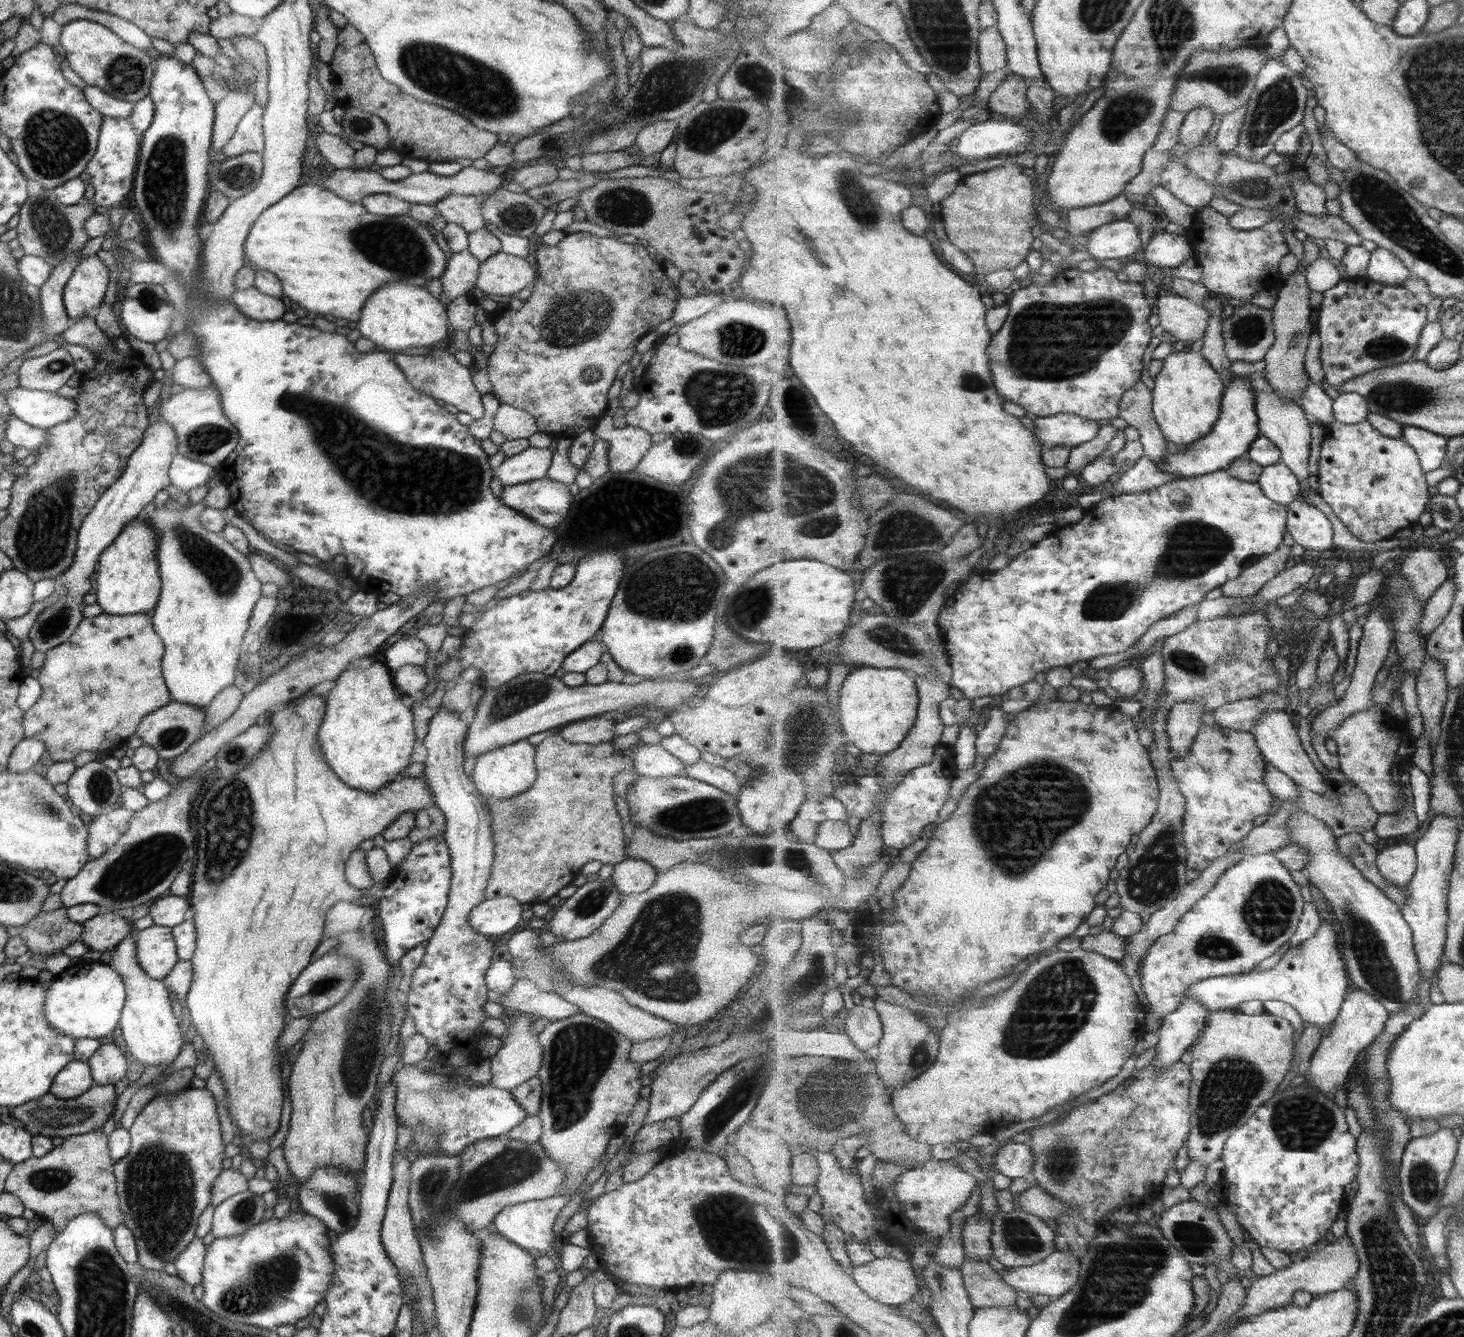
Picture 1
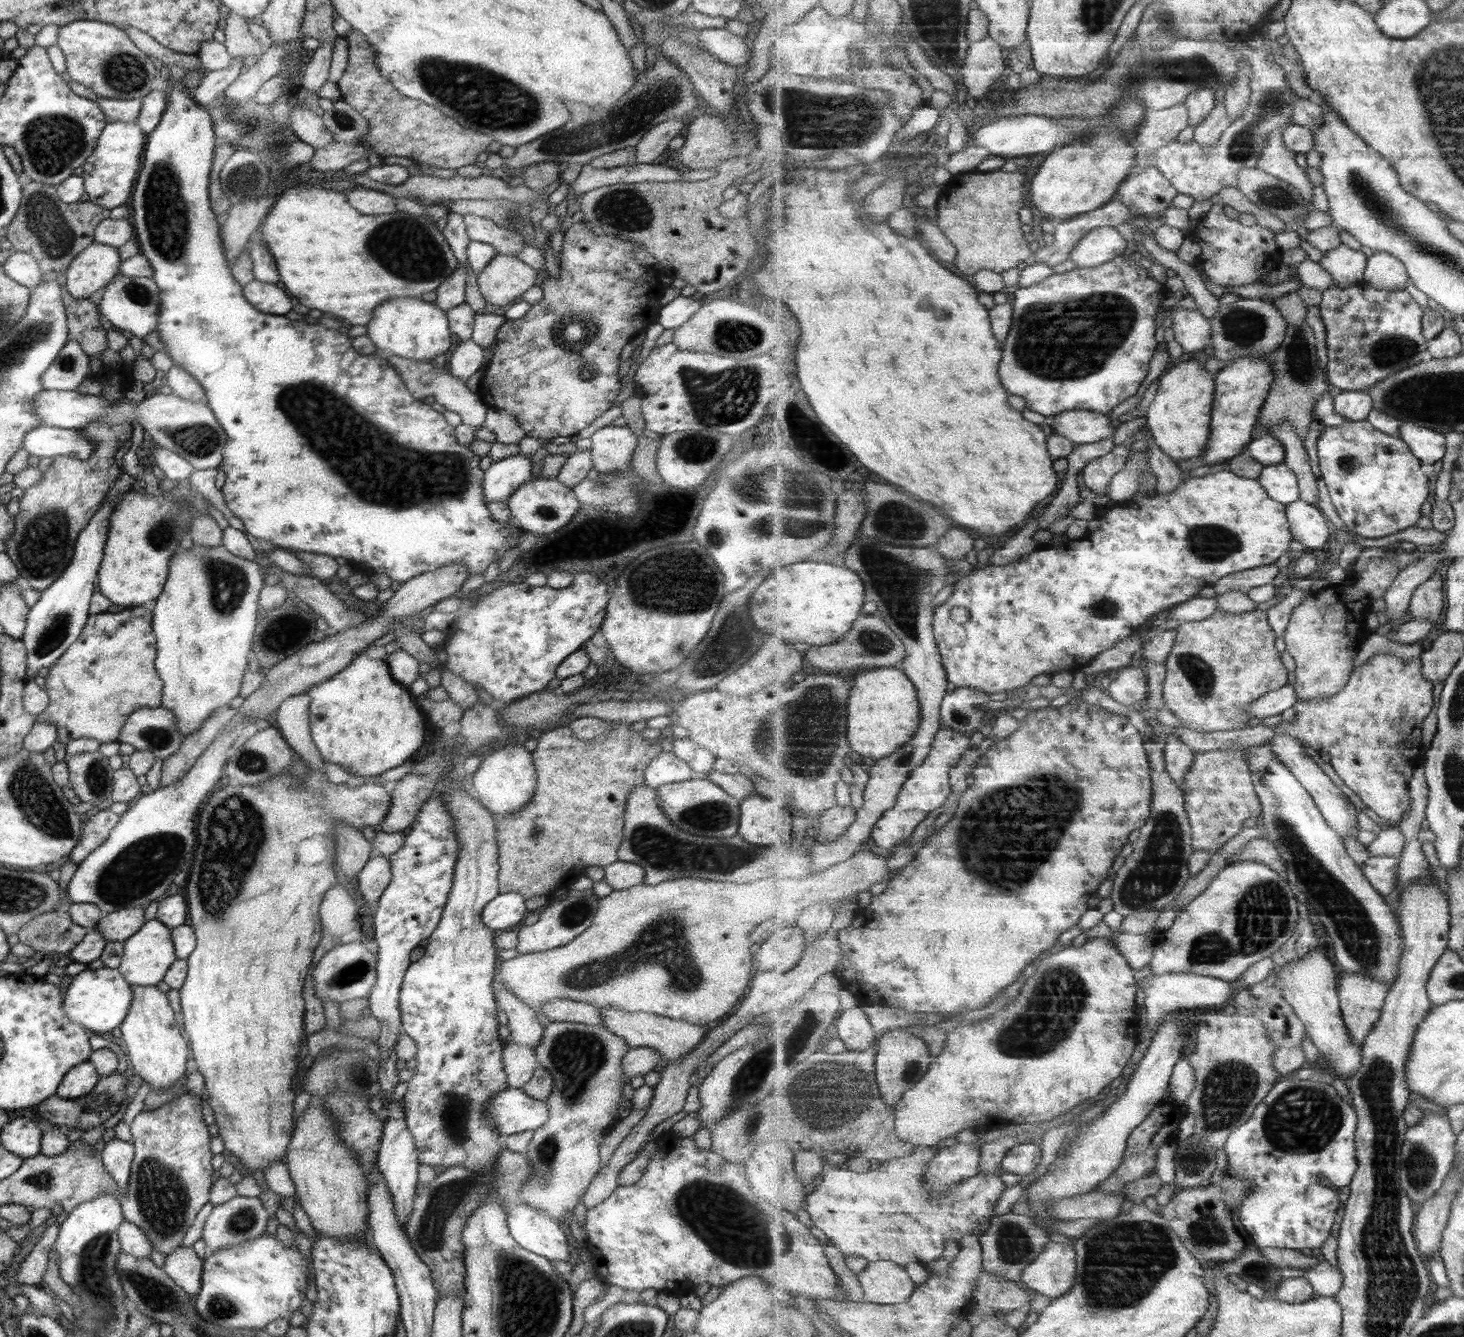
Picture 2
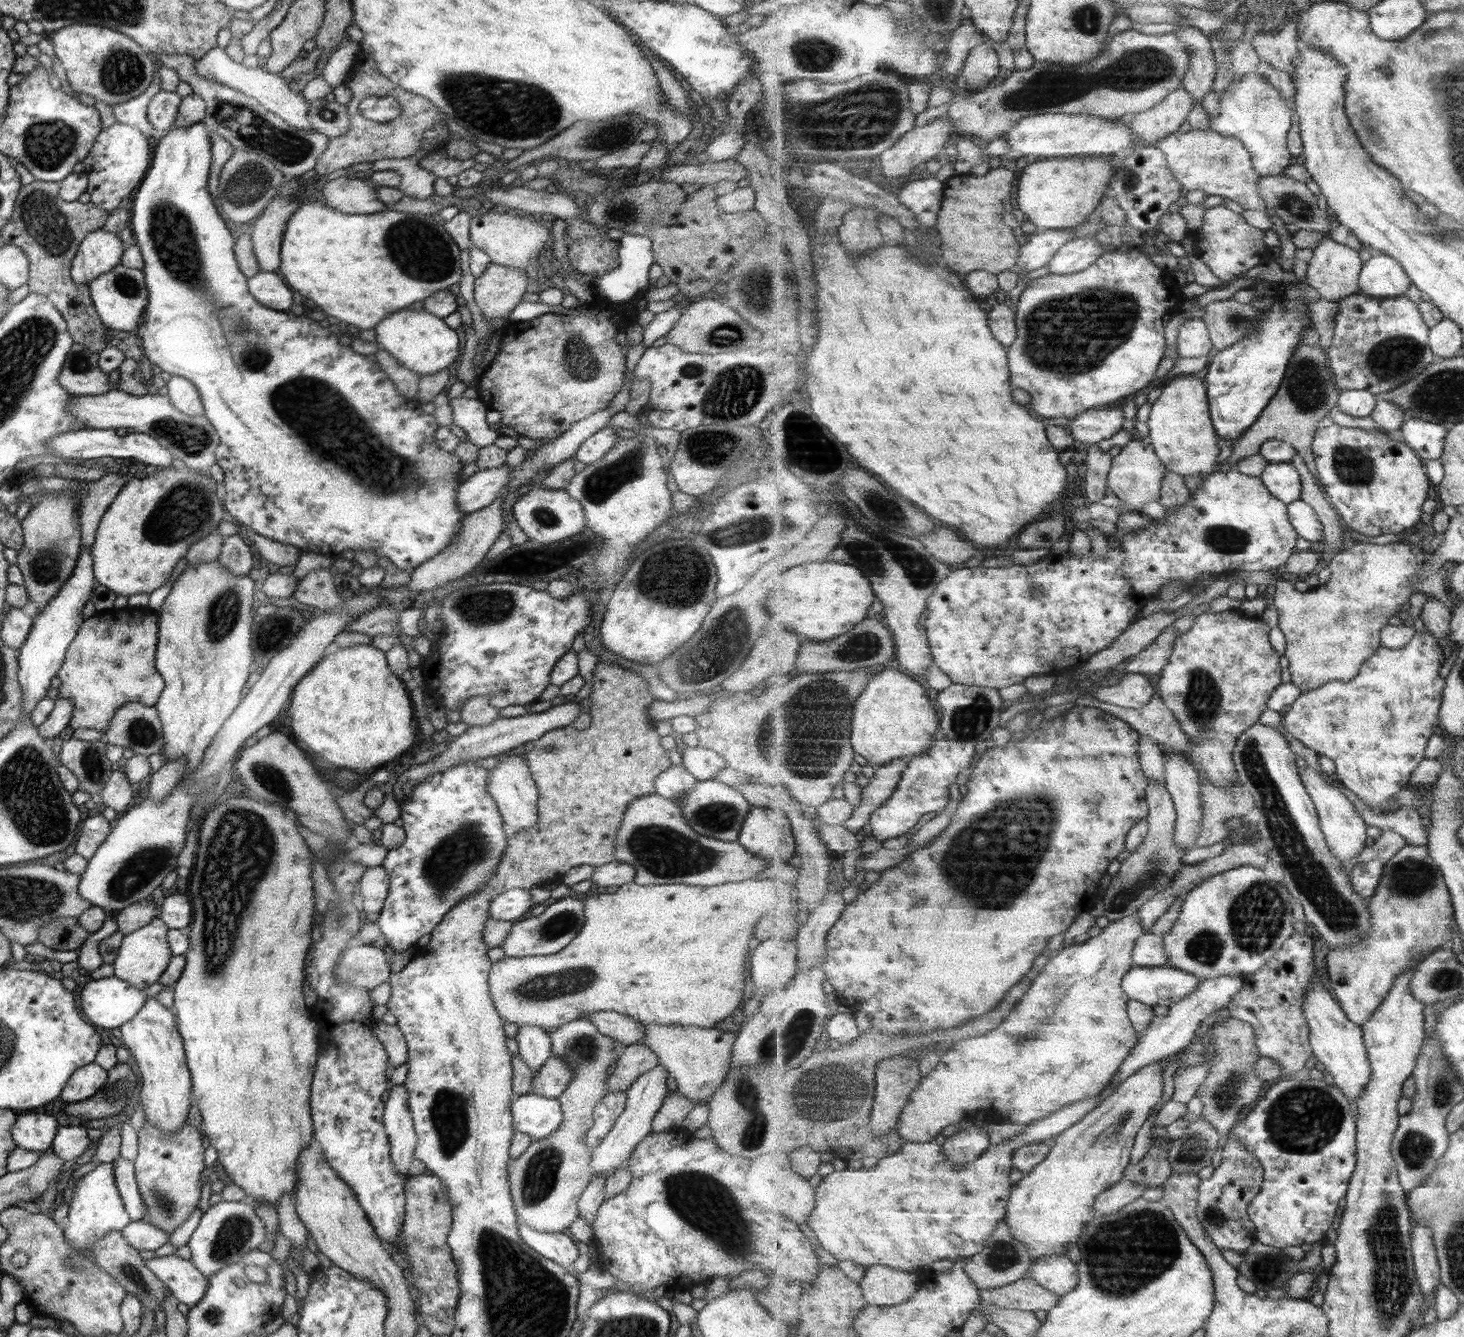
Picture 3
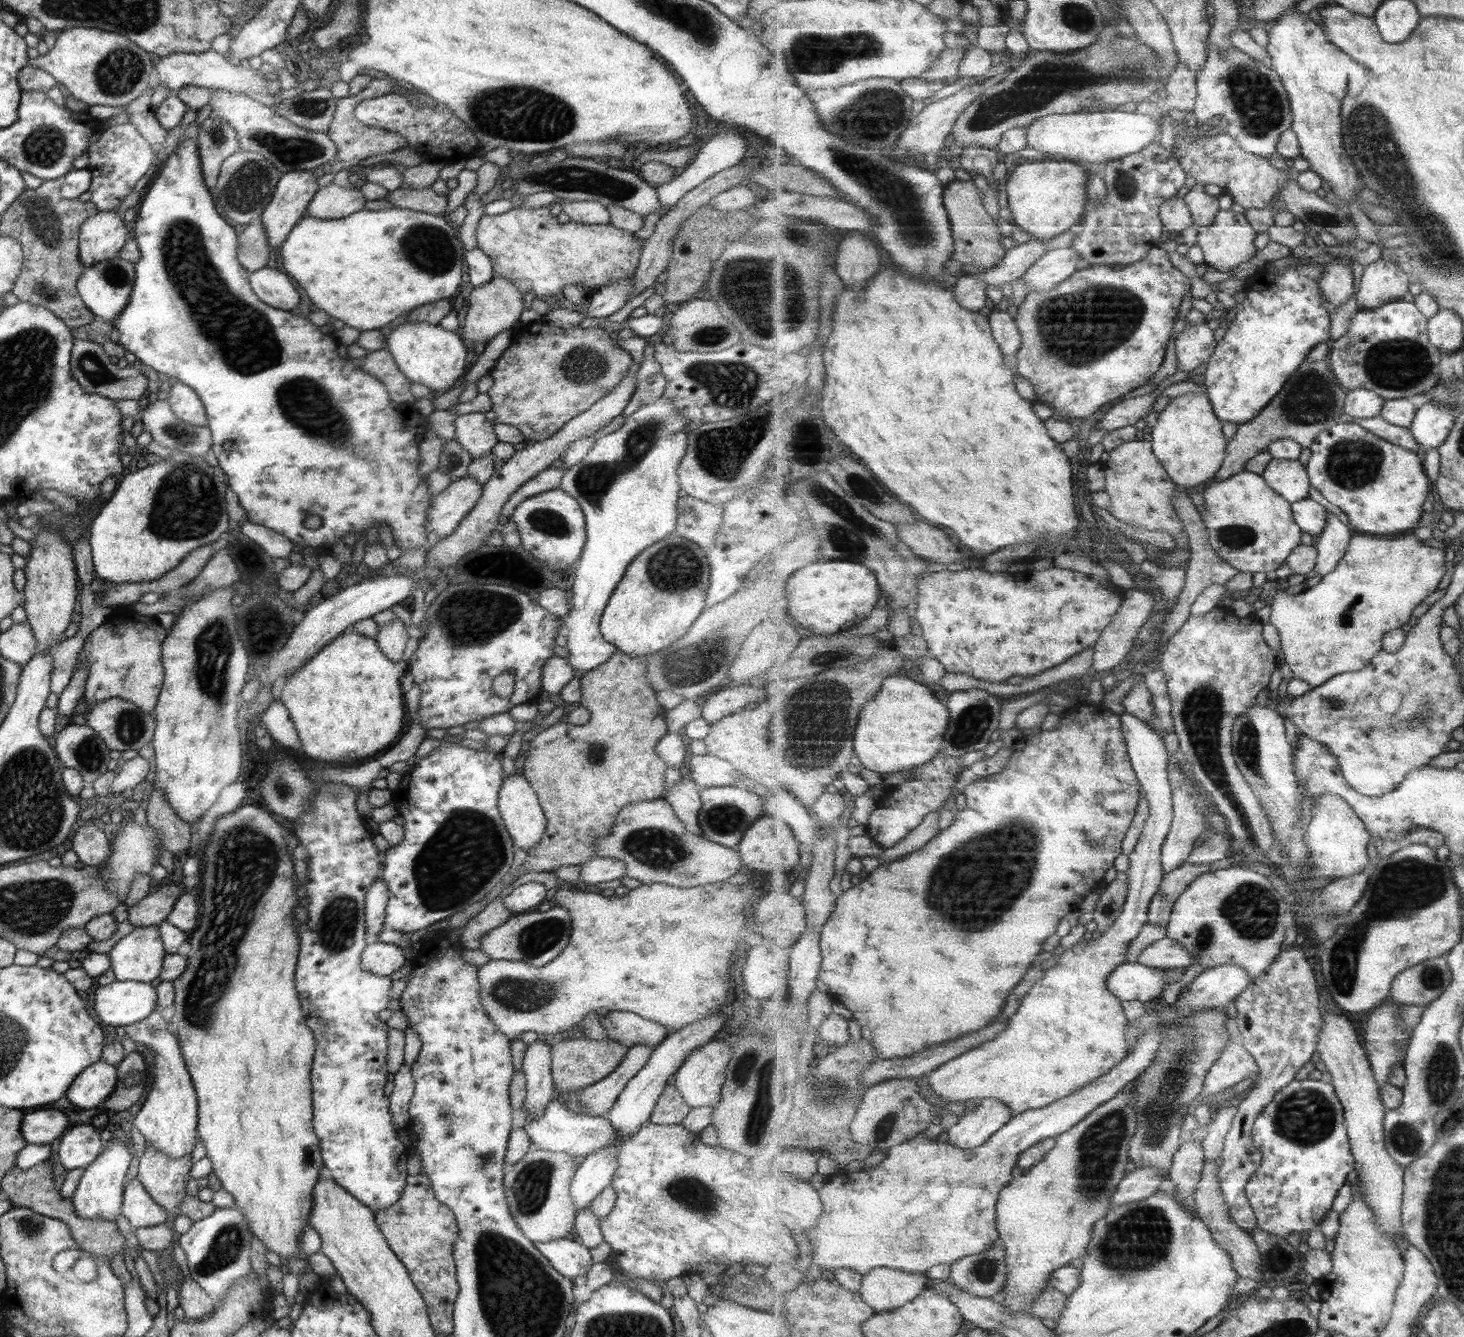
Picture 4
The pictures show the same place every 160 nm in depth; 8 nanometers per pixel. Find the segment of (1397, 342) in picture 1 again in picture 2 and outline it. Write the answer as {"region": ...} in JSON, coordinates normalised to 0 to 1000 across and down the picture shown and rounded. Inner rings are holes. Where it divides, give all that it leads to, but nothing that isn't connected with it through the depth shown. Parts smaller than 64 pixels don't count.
{"region":[[[934,211],[923,215],[911,214],[903,219],[901,228],[907,250],[908,271],[906,280],[908,286],[917,292],[933,292],[950,280],[965,275],[977,267],[975,254],[973,252],[971,245],[973,232],[960,217],[940,216]]]}

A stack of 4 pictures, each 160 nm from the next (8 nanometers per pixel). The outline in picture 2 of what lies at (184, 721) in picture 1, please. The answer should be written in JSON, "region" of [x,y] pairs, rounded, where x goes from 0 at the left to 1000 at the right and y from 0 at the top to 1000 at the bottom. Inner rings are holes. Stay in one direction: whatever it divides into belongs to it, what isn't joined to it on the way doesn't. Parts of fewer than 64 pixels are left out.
{"region":[[[94,530],[84,541],[80,555],[89,556],[92,561],[104,562],[106,567],[112,568],[118,564],[125,555],[126,550],[122,548],[120,536],[113,530]]]}

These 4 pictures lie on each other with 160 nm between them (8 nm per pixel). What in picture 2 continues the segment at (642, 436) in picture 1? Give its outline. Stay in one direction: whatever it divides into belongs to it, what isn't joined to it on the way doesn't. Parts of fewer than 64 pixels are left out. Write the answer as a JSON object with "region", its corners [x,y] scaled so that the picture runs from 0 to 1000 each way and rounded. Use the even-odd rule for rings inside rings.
{"region":[[[428,319],[409,320],[403,328],[404,350],[409,353],[424,353],[430,349],[435,328]]]}

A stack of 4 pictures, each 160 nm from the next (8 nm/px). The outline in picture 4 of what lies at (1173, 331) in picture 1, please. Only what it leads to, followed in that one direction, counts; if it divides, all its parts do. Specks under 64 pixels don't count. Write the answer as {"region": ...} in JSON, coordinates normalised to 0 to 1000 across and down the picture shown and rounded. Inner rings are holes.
{"region":[[[823,240],[812,242],[803,254],[805,276],[815,281],[816,275],[824,272],[831,263],[833,252],[833,248],[827,247]]]}

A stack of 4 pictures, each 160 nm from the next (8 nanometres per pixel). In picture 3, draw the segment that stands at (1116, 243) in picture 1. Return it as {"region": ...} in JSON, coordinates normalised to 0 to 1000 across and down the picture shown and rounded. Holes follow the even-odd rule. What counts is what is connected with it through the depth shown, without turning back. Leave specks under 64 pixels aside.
{"region":[[[749,177],[732,179],[727,182],[714,200],[721,206],[734,205],[742,202],[756,188]]]}

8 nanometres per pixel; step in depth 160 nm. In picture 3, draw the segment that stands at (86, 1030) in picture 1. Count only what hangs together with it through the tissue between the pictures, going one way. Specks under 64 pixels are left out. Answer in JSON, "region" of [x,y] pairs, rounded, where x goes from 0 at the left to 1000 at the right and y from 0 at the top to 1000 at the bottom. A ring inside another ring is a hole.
{"region":[[[79,730],[61,732],[54,742],[53,754],[62,767],[82,768],[97,753],[99,743]]]}

